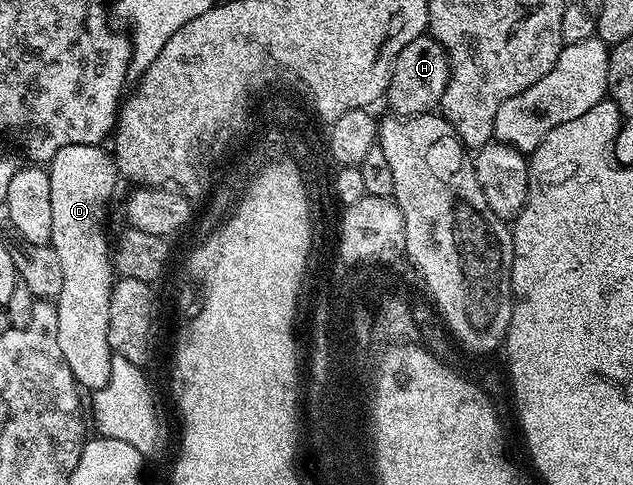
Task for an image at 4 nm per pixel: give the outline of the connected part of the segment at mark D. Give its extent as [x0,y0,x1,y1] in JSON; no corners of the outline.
[47,145,119,392]

